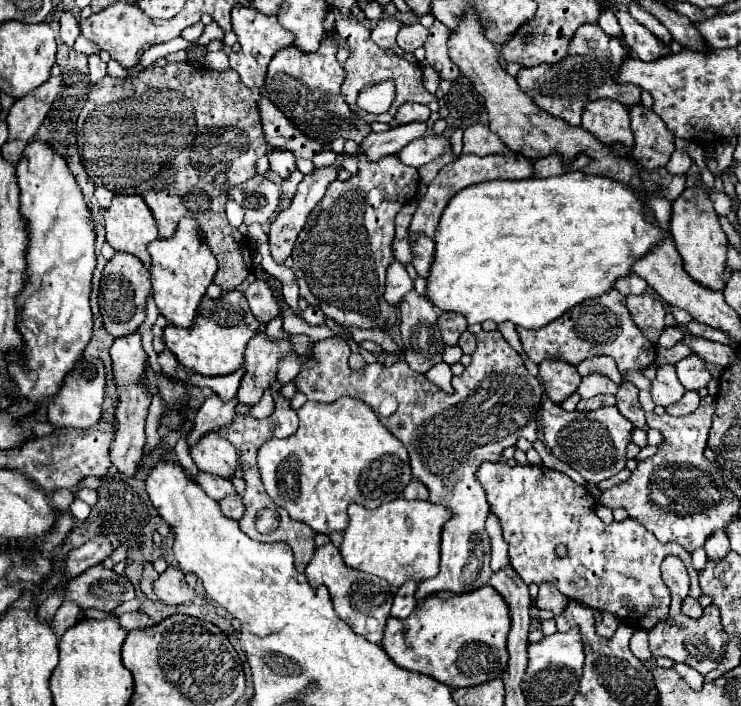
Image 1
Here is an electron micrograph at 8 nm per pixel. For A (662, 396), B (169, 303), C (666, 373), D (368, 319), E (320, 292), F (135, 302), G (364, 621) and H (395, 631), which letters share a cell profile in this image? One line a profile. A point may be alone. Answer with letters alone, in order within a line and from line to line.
A C
B
D E
F
G
H

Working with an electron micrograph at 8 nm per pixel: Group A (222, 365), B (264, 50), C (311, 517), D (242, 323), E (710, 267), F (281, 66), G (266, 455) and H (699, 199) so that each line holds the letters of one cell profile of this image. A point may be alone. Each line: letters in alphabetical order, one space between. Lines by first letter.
A D
B
C G
E H
F

